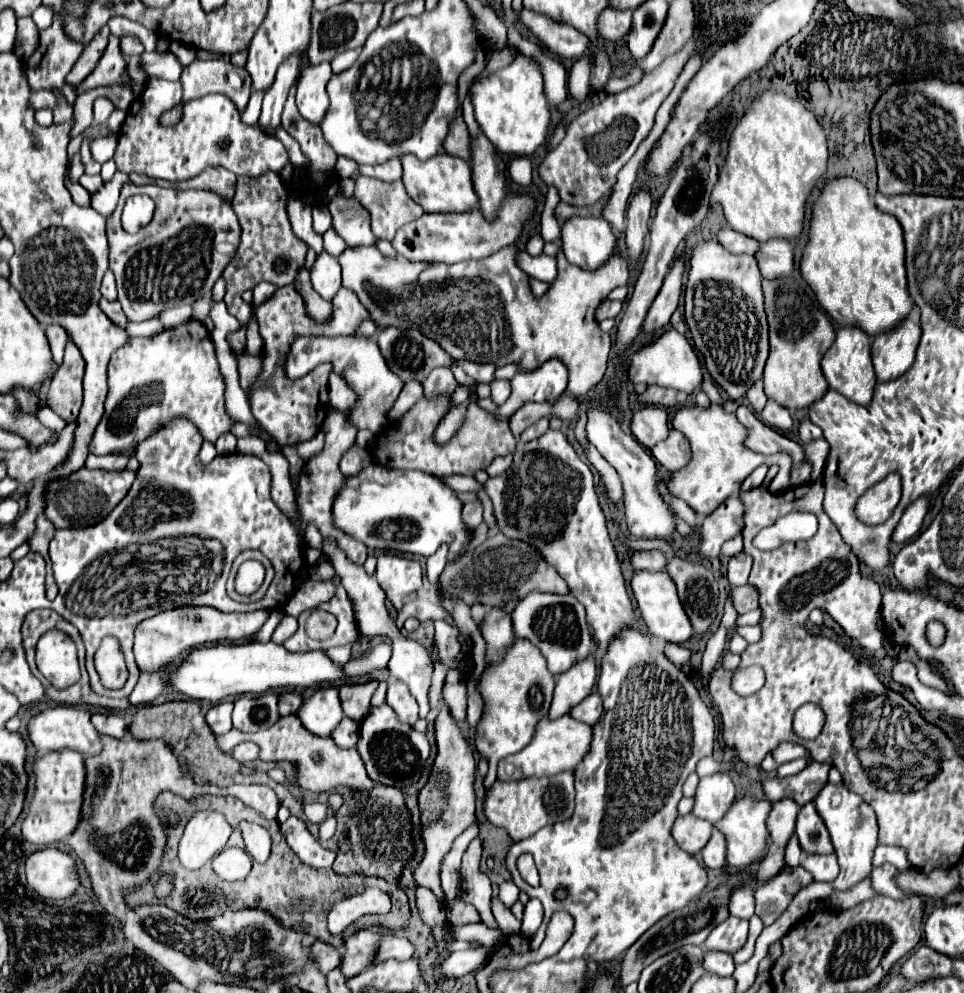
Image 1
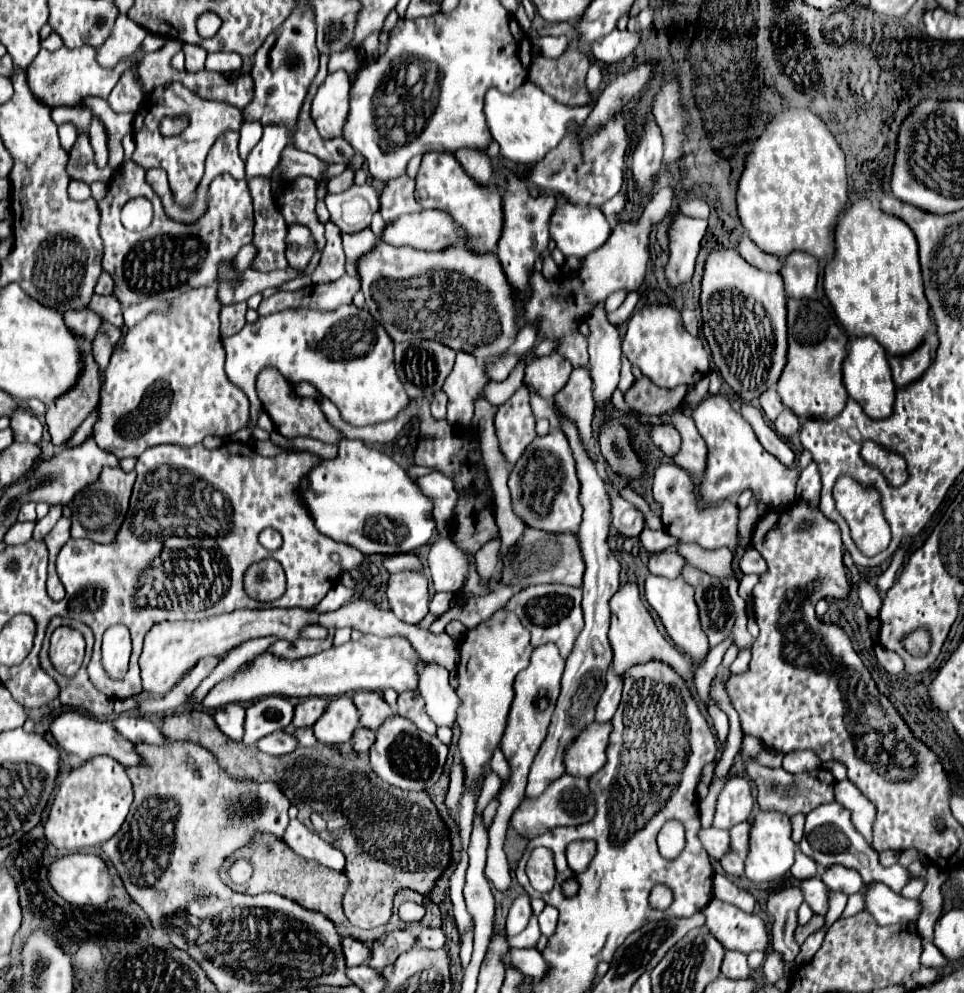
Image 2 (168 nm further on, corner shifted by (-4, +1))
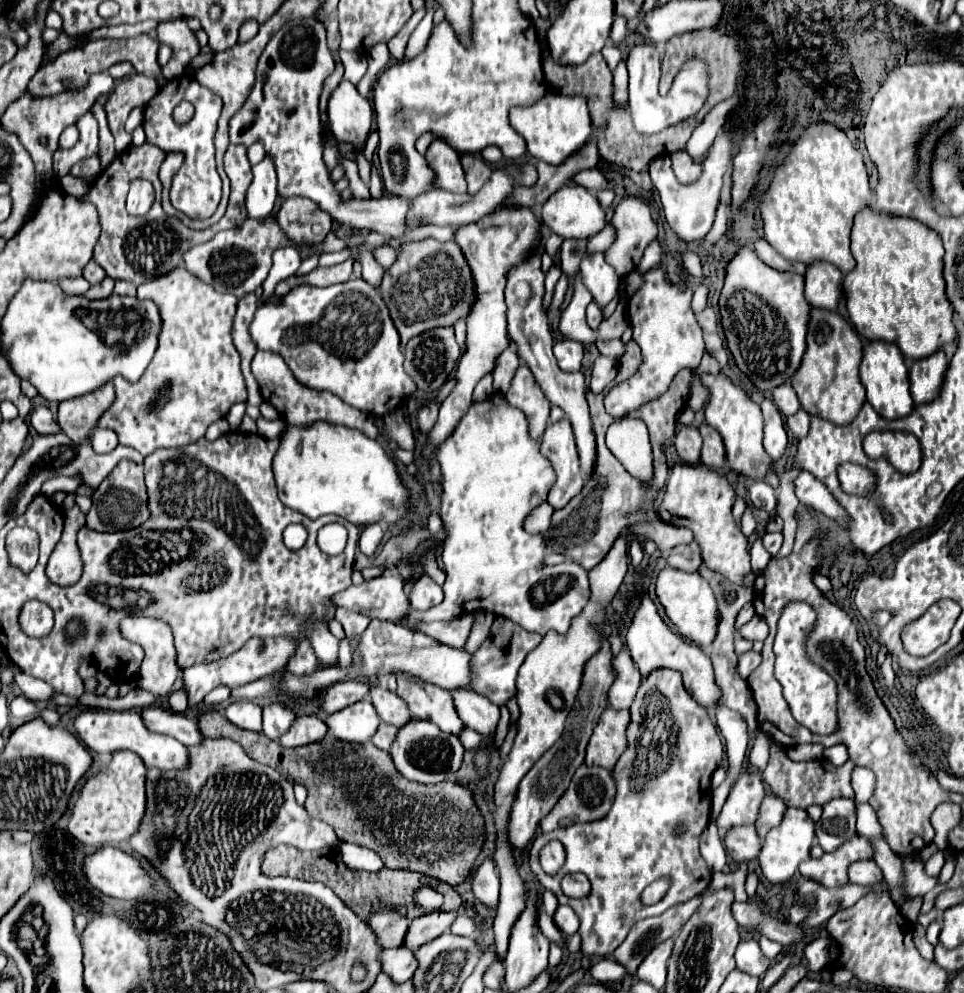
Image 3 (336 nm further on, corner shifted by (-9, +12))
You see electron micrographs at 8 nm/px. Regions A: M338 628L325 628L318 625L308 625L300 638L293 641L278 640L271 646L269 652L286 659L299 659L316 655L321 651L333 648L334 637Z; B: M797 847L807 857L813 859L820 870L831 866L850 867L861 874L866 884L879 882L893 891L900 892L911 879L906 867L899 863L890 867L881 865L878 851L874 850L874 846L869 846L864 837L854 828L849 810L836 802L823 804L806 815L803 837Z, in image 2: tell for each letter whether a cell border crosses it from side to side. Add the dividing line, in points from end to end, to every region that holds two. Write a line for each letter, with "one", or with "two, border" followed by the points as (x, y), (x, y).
A: two, border (326, 628), (325, 635), (322, 638), (303, 639), (300, 637)
B: one

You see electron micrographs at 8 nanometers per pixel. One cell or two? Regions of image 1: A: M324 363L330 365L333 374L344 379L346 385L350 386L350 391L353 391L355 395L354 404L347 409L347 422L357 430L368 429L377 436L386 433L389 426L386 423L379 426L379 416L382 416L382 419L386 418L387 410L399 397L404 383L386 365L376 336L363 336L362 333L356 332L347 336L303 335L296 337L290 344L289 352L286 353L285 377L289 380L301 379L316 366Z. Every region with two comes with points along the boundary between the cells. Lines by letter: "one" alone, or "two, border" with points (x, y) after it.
A: one

